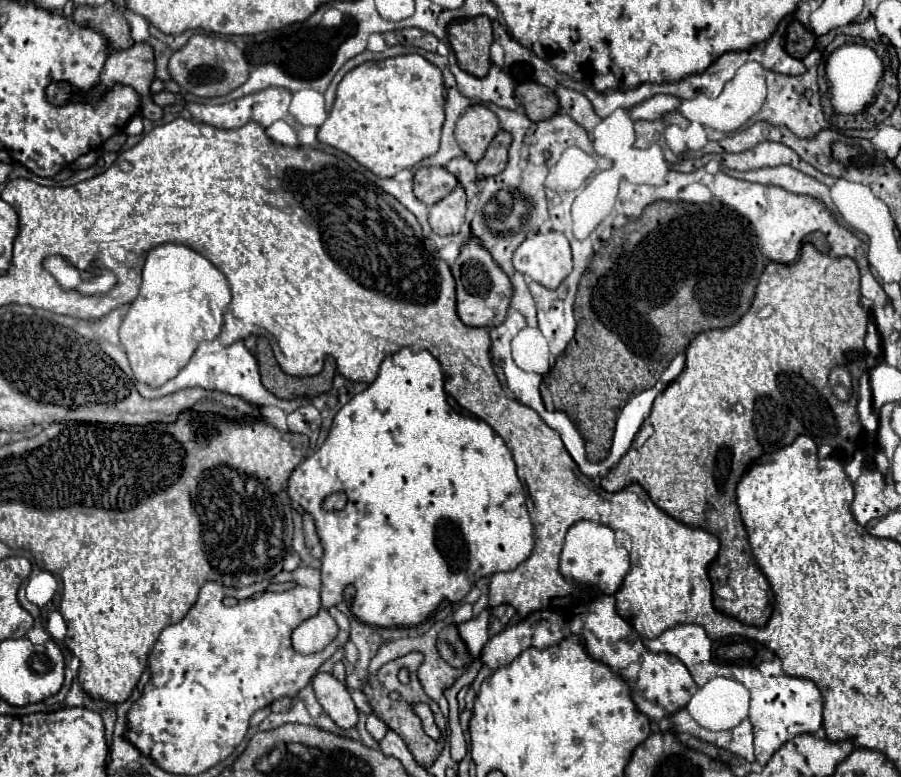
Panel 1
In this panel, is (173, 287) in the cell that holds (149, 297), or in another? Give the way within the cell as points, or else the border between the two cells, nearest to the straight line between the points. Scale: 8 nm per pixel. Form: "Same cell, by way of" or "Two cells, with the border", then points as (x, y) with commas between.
Same cell, by way of (149, 292)

